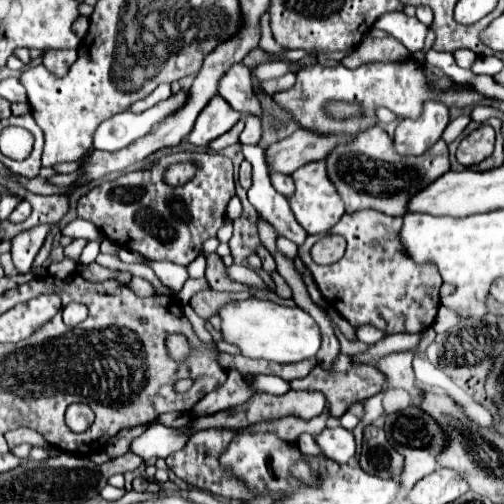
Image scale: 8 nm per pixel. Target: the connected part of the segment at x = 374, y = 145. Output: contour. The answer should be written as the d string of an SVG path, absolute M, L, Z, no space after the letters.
M375 124L361 132L353 146L341 146L341 150L333 150L327 166L329 178L333 178L347 212L373 208L389 216L405 216L409 212L409 200L449 170L449 152L445 140L437 140L421 156L401 156L387 132Z

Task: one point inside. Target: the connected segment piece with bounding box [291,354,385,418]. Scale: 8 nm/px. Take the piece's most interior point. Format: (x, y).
(347, 383)

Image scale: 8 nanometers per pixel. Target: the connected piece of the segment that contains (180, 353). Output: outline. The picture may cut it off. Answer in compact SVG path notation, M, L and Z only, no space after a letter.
M173 334L173 336L167 338L167 350L169 350L169 354L171 354L173 360L181 362L181 360L187 358L187 354L189 354L191 348L189 348L185 336L181 336L181 334Z

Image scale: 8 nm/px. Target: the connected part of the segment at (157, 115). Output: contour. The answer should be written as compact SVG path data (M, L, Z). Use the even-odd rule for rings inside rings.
M181 90L177 96L171 96L169 100L159 102L157 106L153 106L141 114L131 114L131 112L115 114L113 118L105 120L97 128L93 146L97 150L109 150L109 152L117 152L121 148L129 146L133 140L145 136L171 110L177 110L177 106L181 106L181 102L185 102L185 94L187 92Z

